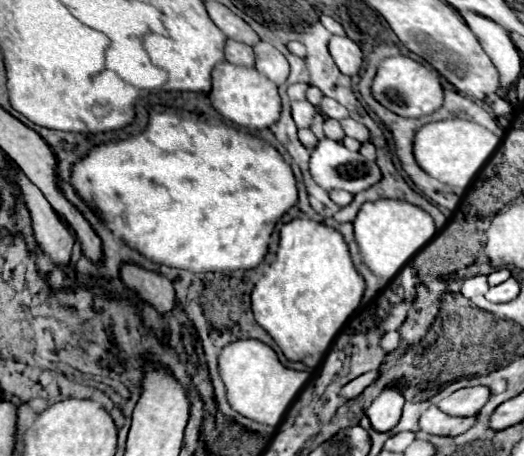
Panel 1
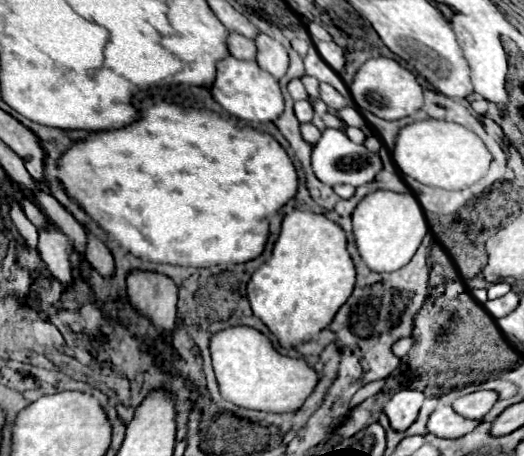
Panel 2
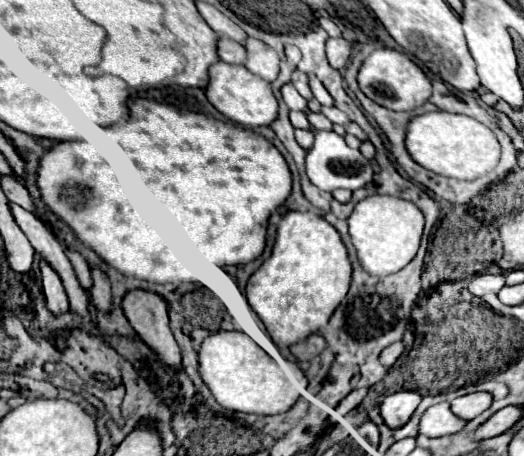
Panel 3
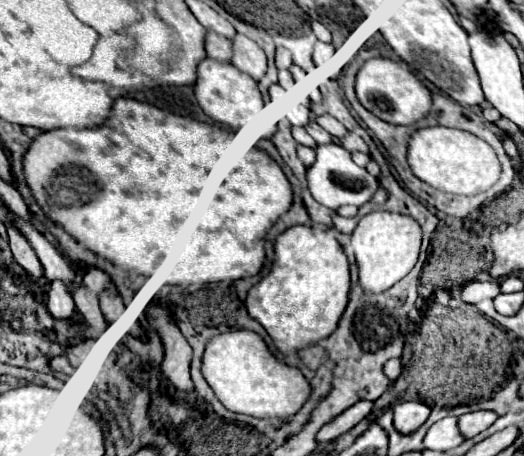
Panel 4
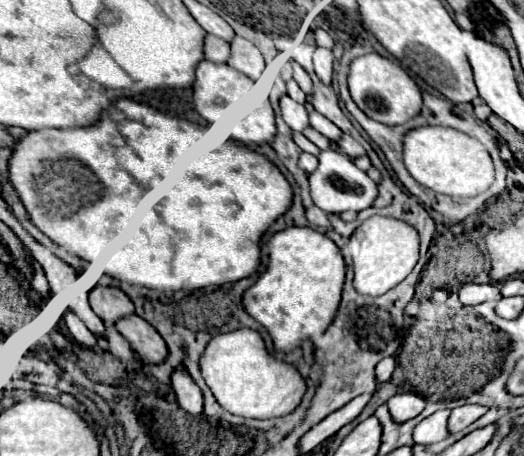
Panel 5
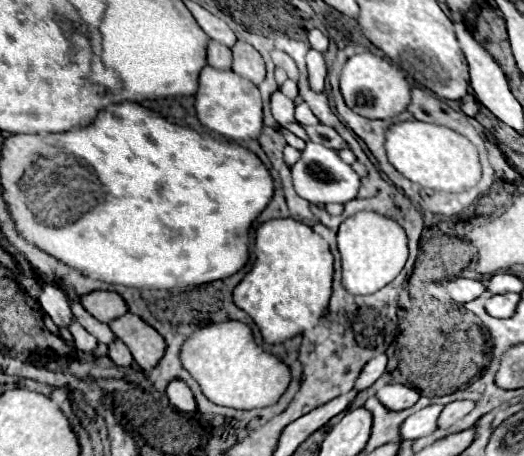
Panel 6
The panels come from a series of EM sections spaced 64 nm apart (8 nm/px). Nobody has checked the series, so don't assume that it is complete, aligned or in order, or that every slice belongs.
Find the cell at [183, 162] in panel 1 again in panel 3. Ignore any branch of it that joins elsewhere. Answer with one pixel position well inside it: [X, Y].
[180, 188]

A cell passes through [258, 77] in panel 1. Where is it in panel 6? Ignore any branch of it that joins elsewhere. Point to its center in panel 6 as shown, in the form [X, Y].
[231, 105]

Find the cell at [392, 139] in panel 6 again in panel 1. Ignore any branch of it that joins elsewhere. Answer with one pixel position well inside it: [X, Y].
[458, 152]

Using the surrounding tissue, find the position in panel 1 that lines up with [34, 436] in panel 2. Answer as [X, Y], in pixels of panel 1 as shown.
[36, 442]

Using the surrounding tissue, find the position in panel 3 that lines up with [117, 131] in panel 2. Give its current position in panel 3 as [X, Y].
[118, 129]

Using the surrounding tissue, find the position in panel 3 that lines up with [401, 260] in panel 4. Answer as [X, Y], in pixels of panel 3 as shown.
[402, 249]

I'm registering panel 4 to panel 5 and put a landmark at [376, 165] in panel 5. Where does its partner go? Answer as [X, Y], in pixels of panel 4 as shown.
[374, 163]

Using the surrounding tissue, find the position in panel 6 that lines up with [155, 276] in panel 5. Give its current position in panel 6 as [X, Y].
[149, 271]

